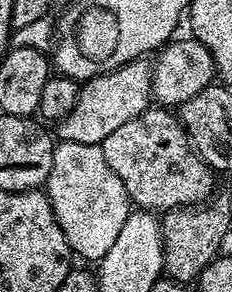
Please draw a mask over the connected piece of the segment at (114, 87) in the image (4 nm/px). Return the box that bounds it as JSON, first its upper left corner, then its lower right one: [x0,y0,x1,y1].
[57,60,152,146]

